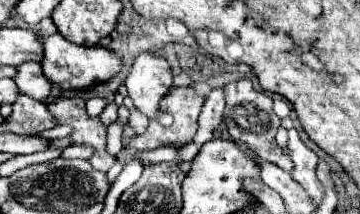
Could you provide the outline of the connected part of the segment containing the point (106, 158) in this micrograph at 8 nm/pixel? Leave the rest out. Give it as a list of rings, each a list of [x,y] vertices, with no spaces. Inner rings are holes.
[[[57,97],[53,103],[47,105],[49,113],[55,117],[57,125],[71,125],[73,145],[91,145],[93,157],[89,159],[97,171],[109,171],[115,165],[115,157],[105,149],[107,127],[101,123],[99,117],[91,117],[85,111],[85,101],[81,97]]]

